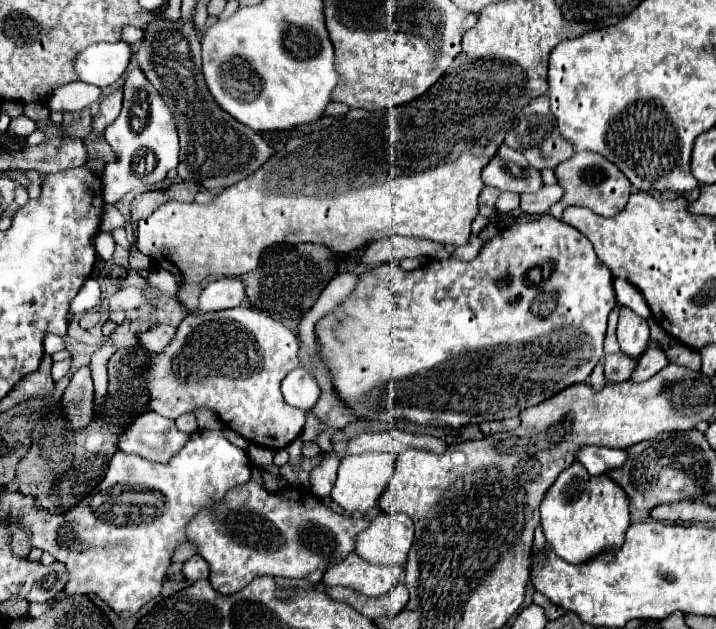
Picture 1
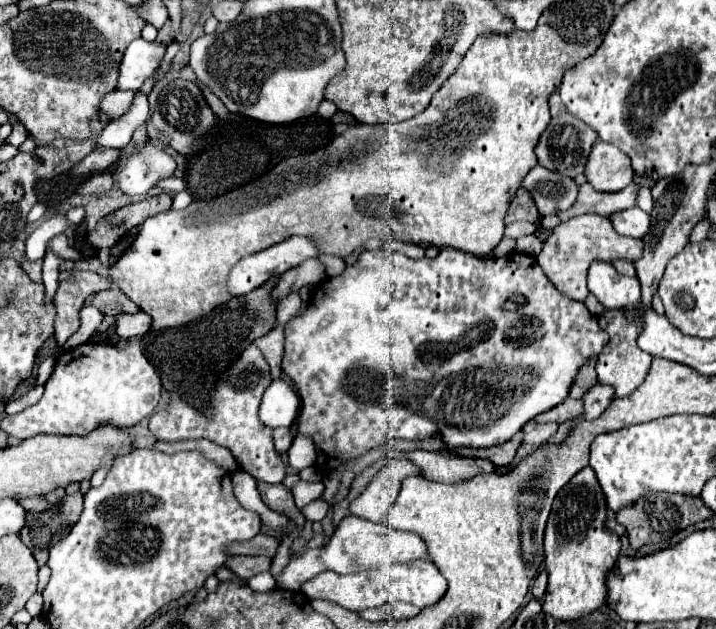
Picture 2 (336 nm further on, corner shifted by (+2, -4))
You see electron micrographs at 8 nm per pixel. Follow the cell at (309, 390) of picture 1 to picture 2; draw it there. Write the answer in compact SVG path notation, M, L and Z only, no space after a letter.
M274 379L266 389L260 405L260 419L264 425L288 427L296 421L300 409L300 399L294 387L286 379Z

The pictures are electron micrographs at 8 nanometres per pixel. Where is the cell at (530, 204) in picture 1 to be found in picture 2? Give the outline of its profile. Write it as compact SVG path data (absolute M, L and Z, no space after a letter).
M588 183L580 185L578 201L562 213L558 213L560 221L584 215L584 213L598 213L598 215L612 215L622 209L630 209L636 203L636 185L628 185L620 193L598 193Z

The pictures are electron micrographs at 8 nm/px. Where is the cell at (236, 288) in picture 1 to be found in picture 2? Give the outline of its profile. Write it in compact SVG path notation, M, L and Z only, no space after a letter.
M290 237L290 239L286 239L286 241L278 243L278 245L272 245L272 247L264 249L264 251L252 253L252 255L240 259L240 261L230 269L230 273L228 273L228 283L226 283L228 293L230 293L232 297L246 295L246 293L258 289L262 283L266 283L272 275L282 275L282 273L286 273L288 269L300 265L306 257L316 257L316 255L318 255L316 245L314 245L310 239L306 239L306 237Z

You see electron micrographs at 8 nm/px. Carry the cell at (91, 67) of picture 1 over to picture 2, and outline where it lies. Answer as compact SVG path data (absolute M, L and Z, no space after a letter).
M134 39L124 51L116 89L138 91L144 85L144 81L156 73L162 57L164 47L158 41L148 43L144 39Z

